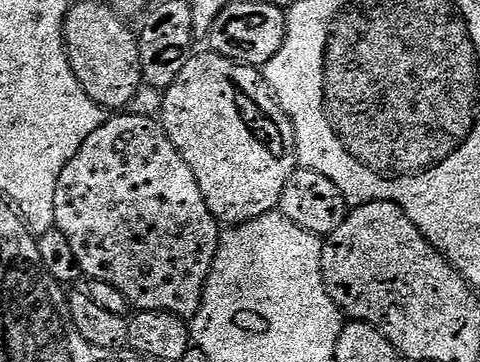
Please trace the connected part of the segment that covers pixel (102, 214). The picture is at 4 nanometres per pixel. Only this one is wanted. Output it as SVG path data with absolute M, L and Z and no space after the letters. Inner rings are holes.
M118 113L80 145L56 181L55 227L72 245L79 269L87 280L104 282L123 294L131 308L163 311L189 321L200 309L202 291L216 257L220 224L208 209L192 177L192 169L166 136L157 118Z

